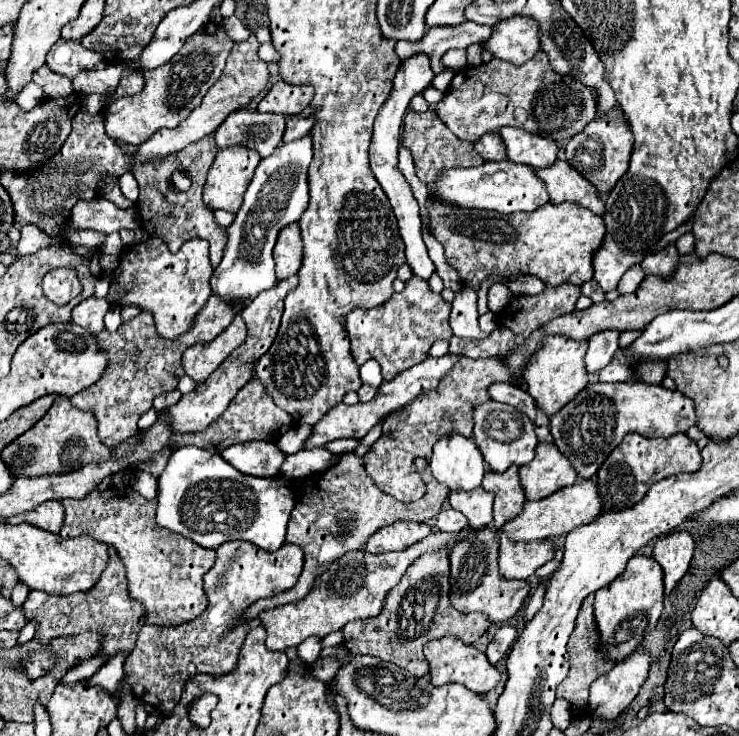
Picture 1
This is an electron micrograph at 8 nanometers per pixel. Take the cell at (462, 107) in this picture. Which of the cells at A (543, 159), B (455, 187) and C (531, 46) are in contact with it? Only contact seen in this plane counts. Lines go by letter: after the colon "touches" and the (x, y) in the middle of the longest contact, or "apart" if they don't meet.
A: touches (530, 132)
B: apart
C: touches (513, 63)

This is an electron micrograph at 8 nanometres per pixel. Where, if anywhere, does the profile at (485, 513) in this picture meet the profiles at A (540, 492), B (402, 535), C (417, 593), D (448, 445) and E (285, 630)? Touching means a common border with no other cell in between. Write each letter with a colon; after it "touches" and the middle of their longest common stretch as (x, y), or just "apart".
A: apart
B: apart
C: apart
D: touches (465, 490)
E: touches (473, 527)

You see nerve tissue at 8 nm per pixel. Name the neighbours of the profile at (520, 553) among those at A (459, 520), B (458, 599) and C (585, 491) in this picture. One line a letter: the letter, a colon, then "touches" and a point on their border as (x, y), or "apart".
A: apart
B: touches (498, 564)
C: touches (523, 541)

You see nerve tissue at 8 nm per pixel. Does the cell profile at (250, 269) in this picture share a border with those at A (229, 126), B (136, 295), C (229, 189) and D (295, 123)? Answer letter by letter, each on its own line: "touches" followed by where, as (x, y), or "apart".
A: touches (273, 151)
B: touches (209, 282)
C: touches (248, 186)
D: touches (295, 139)

